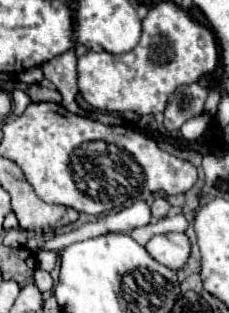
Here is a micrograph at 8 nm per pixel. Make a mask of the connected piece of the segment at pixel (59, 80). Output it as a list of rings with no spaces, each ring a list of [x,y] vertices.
[[[71,48],[67,52],[63,52],[61,56],[41,64],[41,70],[43,70],[43,76],[47,80],[51,80],[57,86],[57,90],[61,92],[61,96],[63,96],[61,104],[69,112],[88,116],[88,111],[79,108],[75,102],[75,96],[77,96],[77,70],[75,70],[75,66],[77,66],[77,56],[75,56],[75,48]]]

